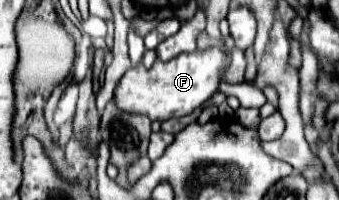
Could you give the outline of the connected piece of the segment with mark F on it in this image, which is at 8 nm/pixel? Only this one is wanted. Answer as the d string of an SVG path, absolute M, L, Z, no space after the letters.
M209 47L205 51L181 53L179 57L163 63L155 61L151 69L143 65L129 69L117 89L115 89L115 103L119 109L129 113L143 113L151 121L167 121L171 117L183 117L193 113L203 101L219 91L219 83L225 79L225 71L229 67L229 57L219 47Z

